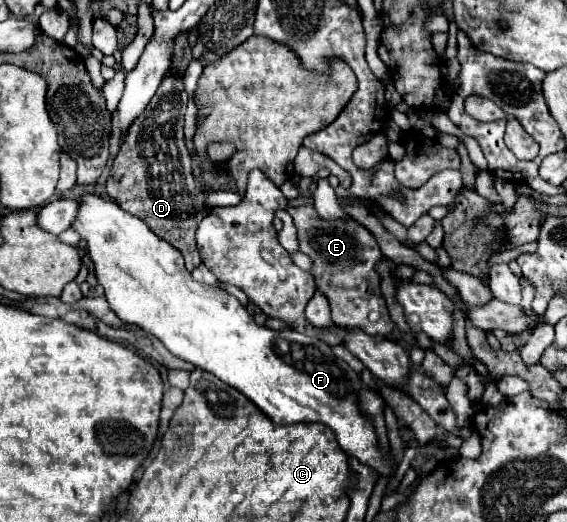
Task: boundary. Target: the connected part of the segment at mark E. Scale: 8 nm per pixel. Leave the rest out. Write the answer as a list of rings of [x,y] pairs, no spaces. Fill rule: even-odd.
[[[288,207],[288,213],[298,229],[300,251],[306,253],[314,263],[312,275],[316,279],[316,289],[322,291],[330,301],[332,321],[338,327],[362,327],[372,335],[388,335],[394,329],[394,323],[390,321],[386,301],[380,293],[376,265],[382,259],[382,253],[374,235],[360,223],[322,221],[310,207]],[[374,311],[380,313],[378,321],[370,321],[370,313]]]

